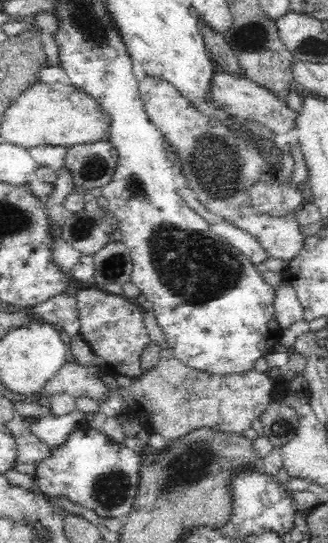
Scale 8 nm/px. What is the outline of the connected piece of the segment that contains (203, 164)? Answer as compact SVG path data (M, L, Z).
M146 75L139 83L139 97L145 105L149 120L162 132L174 147L181 161L181 173L187 180L187 187L198 196L204 207L219 214L225 221L255 235L270 258L289 263L306 247L307 237L302 235L296 217L273 218L258 214L248 207L248 187L258 179L270 179L275 168L264 162L262 152L252 140L242 140L226 130L220 122L202 115L190 100L184 97L169 81L153 75Z

